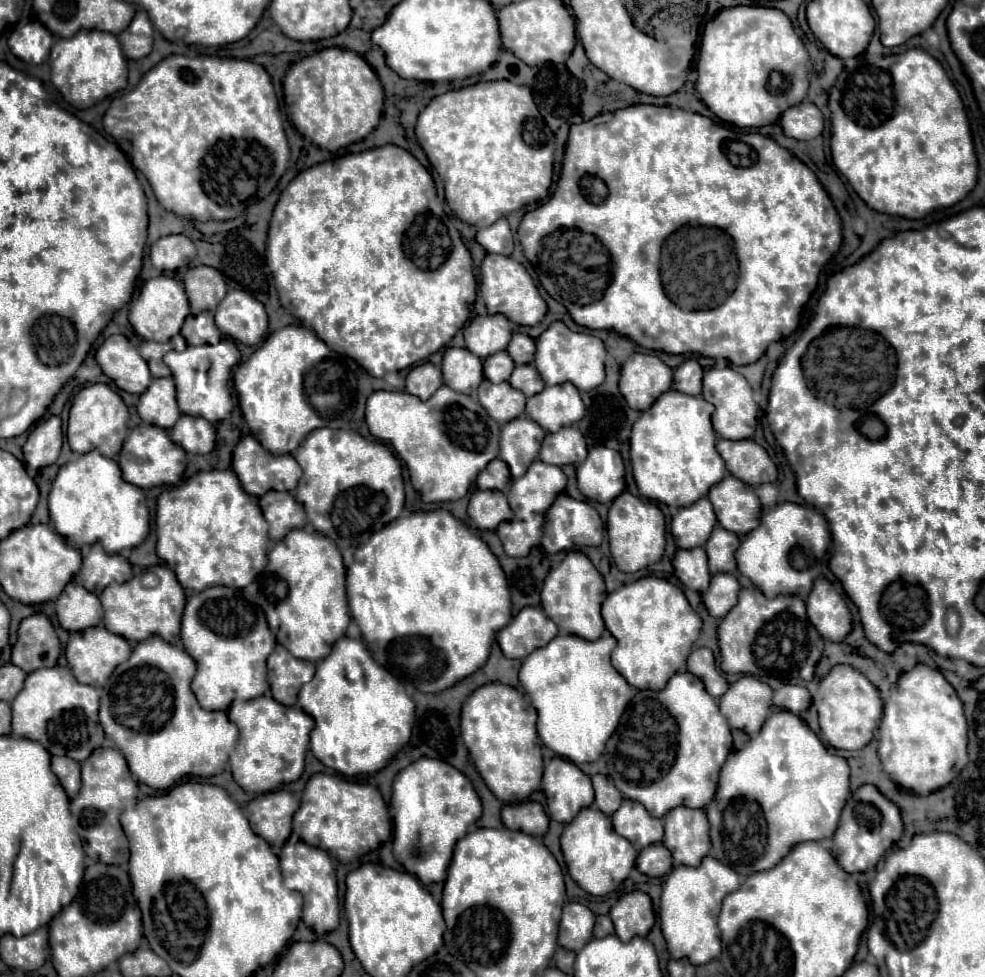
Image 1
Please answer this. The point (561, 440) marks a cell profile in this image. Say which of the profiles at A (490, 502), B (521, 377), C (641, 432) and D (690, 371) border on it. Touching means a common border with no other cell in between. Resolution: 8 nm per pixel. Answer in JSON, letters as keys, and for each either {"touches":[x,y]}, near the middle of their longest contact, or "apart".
{"A":"apart","B":"apart","C":"apart","D":"apart"}

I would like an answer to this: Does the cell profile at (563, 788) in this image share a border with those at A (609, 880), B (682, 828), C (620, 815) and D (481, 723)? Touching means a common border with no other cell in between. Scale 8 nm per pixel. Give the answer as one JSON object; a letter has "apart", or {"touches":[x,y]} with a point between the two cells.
{"A":{"touches":[577,813]},"B":"apart","C":"apart","D":{"touches":[541,777]}}

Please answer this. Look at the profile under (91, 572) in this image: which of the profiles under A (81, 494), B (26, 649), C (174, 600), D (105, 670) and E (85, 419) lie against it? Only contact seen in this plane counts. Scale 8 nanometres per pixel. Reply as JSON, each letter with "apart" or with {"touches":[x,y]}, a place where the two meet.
{"A":{"touches":[104,549]},"B":"apart","C":{"touches":[117,583]},"D":"apart","E":"apart"}

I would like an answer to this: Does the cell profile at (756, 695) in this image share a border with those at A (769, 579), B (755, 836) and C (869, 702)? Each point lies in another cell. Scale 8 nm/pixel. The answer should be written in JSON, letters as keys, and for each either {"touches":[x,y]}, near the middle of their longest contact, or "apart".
{"A":"apart","B":{"touches":[762,725]},"C":"apart"}

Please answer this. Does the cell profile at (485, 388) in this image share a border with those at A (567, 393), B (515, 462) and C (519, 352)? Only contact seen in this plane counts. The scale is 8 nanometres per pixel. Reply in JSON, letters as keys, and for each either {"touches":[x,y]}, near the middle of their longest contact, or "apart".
{"A":{"touches":[524,406]},"B":{"touches":[512,419]},"C":"apart"}

